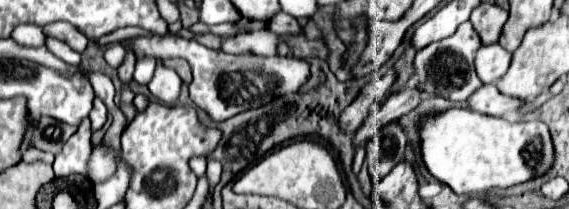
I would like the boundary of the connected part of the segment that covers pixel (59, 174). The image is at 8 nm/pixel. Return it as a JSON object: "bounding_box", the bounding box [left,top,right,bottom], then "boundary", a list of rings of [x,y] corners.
{"bounding_box":[54,118,94,178],"boundary":[[[86,118],[78,127],[72,138],[64,144],[62,152],[54,160],[56,178],[66,178],[72,174],[80,174],[90,178],[88,162],[94,146],[91,144],[91,122]]]}

